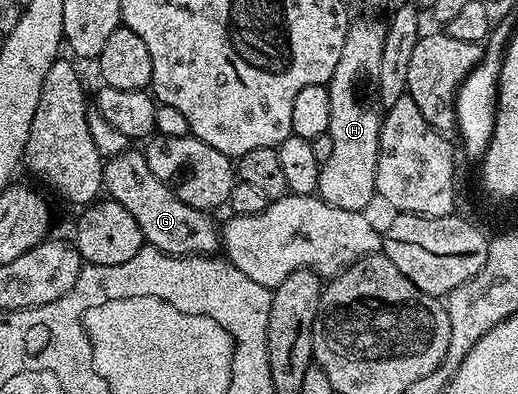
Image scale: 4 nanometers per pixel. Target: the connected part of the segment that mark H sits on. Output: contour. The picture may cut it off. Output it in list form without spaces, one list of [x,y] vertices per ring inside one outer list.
[[[353,17],[348,23],[342,56],[327,82],[330,96],[328,135],[334,144],[330,156],[320,164],[316,194],[334,208],[367,211],[376,193],[376,169],[380,151],[382,107],[376,97],[378,64],[382,61],[382,44],[386,44],[386,25],[372,18]]]

